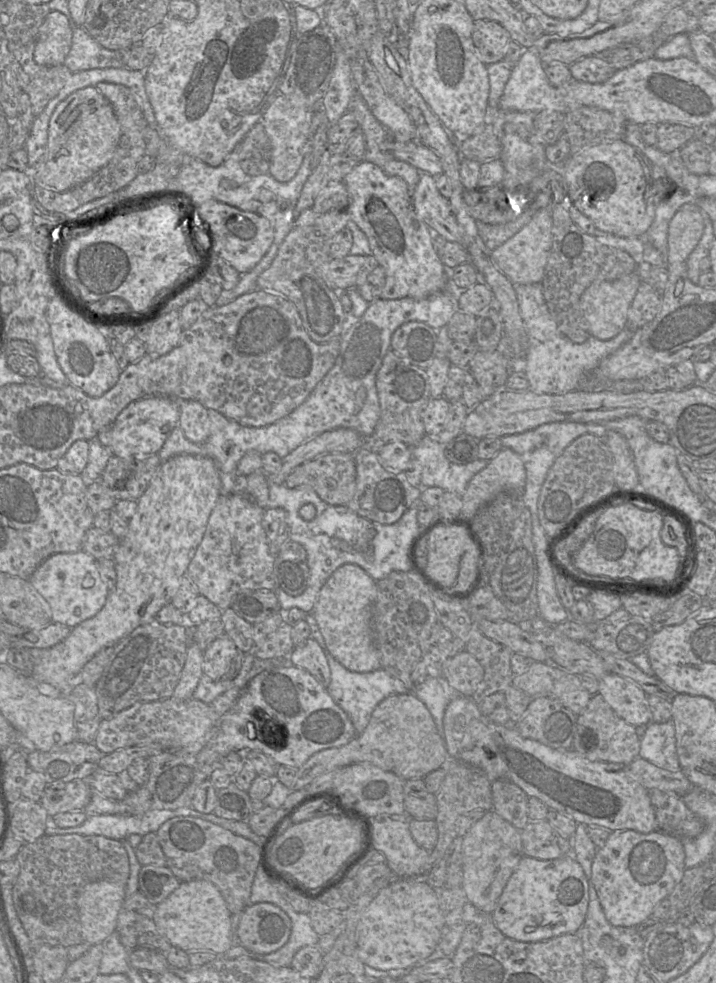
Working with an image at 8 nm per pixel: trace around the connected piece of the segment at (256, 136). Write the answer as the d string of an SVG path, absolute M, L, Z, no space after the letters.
M261 122L256 123L240 142L239 164L251 176L268 173L271 144Z

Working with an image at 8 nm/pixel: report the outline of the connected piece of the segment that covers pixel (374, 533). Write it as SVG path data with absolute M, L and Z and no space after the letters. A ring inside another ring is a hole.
M269 481L268 508L282 508L287 514L289 538L300 543L306 550L310 577L305 591L298 596L286 594L280 587L274 592L279 600L281 611L287 612L293 607L312 613L318 594L329 577L344 564L357 564L375 581L387 577L393 571L407 572L409 562L407 552L411 540L420 528L417 521L419 502L413 503L401 518L390 525L372 522L359 516L347 506L332 506L323 501L309 485L288 488L285 484ZM311 504L316 509L316 516L306 520L301 516L301 508Z

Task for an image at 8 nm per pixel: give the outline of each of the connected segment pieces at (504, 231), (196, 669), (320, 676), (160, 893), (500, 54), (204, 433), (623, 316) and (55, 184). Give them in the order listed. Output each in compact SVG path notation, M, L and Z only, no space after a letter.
M530 205L517 219L505 224L489 224L477 221L479 233L486 246L492 251L528 224L536 211Z
M189 643L185 663L172 697L179 700L193 698L203 674L203 651L196 644Z
M313 638L295 646L288 656L288 663L308 671L325 688L328 687L331 678L329 664L323 649Z
M142 866L139 872L139 891L154 905L164 901L181 883L167 867Z
M477 20L474 21L472 41L482 62L489 65L503 61L512 39L500 23Z
M179 401L180 417L178 425L191 442L204 443L210 435L208 409L198 401Z
M634 272L617 280L594 282L580 298L580 311L591 336L599 340L610 340L627 325L629 308L642 279Z
M95 86L76 90L58 104L53 112L48 127L47 158L36 170L31 171L31 178L36 185L55 191L70 190L94 176L113 158L120 141L121 128L110 102Z

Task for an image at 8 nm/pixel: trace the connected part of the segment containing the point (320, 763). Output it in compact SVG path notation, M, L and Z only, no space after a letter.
M413 693L390 695L375 707L361 734L357 734L343 746L315 753L298 768L291 791L305 788L323 773L357 763L369 763L392 772L403 780L423 779L448 759L444 739L439 735L433 717L424 703Z

